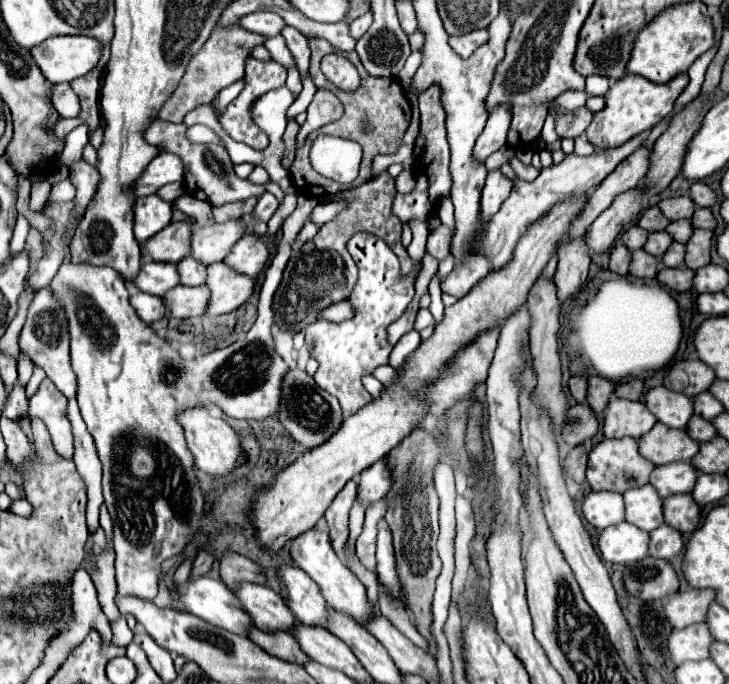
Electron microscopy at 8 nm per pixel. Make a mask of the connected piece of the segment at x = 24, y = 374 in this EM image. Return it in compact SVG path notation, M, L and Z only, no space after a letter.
M21 354L21 358L19 358L19 384L23 388L27 386L29 378L31 378L31 372L33 372L33 362L25 354Z

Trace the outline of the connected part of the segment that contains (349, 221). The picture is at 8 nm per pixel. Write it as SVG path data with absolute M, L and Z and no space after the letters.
M386 171L357 188L345 191L341 200L347 202L347 210L341 212L337 220L327 222L319 230L319 234L307 242L307 248L299 250L299 256L295 258L295 262L289 260L285 268L283 286L281 290L277 290L273 300L275 322L283 332L291 332L291 334L303 332L307 324L313 324L319 320L321 310L345 300L351 294L357 282L357 266L345 248L347 240L353 236L351 232L365 230L383 238L401 262L401 276L407 276L417 266L417 262L413 262L407 256L401 242L403 223L392 213L393 198L397 193L394 188L395 180L391 180L394 178Z

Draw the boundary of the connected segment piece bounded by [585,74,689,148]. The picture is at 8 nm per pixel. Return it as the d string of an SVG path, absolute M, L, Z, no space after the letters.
M625 74L607 90L605 108L593 114L593 122L585 130L587 140L593 142L597 148L613 148L625 144L629 138L641 132L649 132L657 122L661 122L673 110L677 96L685 90L687 84L689 84L687 74L677 74L667 84L655 84L643 76Z

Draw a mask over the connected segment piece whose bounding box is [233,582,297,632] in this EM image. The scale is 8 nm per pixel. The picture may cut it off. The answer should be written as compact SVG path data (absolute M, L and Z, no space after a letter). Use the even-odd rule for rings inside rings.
M241 582L233 594L237 596L241 608L251 616L253 624L265 632L289 630L297 622L281 596L263 584Z

